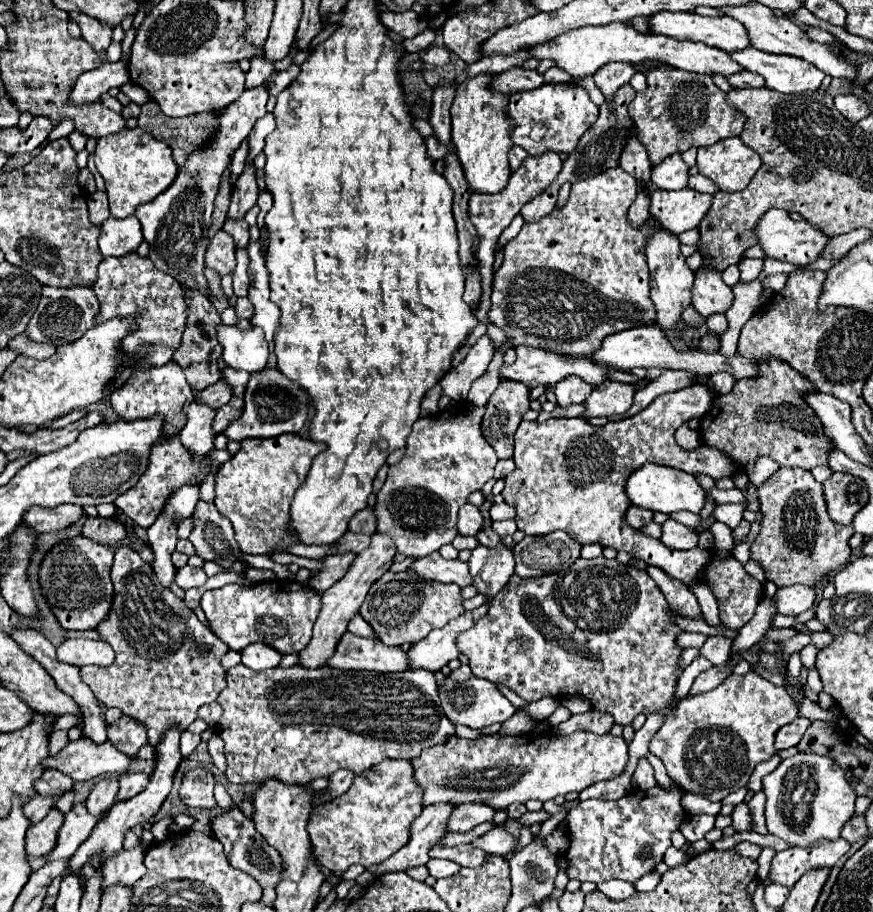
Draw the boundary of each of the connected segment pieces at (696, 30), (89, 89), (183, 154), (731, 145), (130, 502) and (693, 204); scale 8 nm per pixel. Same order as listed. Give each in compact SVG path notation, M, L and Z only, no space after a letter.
M660 12L660 14L652 14L650 18L650 32L654 34L664 34L676 40L692 40L692 42L704 42L708 46L716 46L720 50L742 50L750 44L744 26L728 16L698 16L694 12Z
M122 62L102 64L96 70L88 70L88 72L80 74L80 78L76 80L76 84L72 88L72 94L68 96L68 104L70 106L92 104L104 92L108 92L112 86L122 86L126 82L130 82L130 78L128 78L128 70Z
M150 100L142 106L142 112L138 116L138 126L142 130L146 130L148 134L152 134L156 140L166 142L172 148L172 154L174 154L178 168L184 168L186 158L190 158L192 152L202 150L208 144L208 140L212 140L216 136L220 114L222 114L222 110L208 110L204 114L190 114L190 116L184 116L184 118L168 118L160 110L160 106L156 106L156 102Z
M724 138L712 146L706 148L698 148L698 170L702 176L710 178L720 190L724 192L738 192L742 188L746 188L752 180L752 176L756 174L756 170L760 168L760 156L742 144L740 138Z
M170 438L162 444L156 444L150 452L150 460L148 460L148 468L146 472L140 476L140 480L136 482L136 486L132 486L128 492L120 494L114 504L120 512L124 512L134 524L138 526L152 526L158 518L158 514L162 512L162 506L166 502L166 498L178 490L180 486L192 482L196 478L196 484L200 484L204 480L204 476L212 470L212 462L208 456L204 456L202 460L198 456L190 456L188 450L180 444L178 438Z
M690 188L684 190L654 190L650 194L650 216L670 234L678 236L696 228L712 204L710 194L700 194Z

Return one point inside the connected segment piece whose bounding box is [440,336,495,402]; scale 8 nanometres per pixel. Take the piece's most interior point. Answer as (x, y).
(456, 385)

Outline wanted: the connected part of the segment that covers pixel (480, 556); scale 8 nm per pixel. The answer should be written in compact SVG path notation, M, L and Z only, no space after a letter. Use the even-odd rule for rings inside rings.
M480 546L472 550L472 558L468 560L470 574L474 578L474 588L492 602L500 590L508 584L510 576L514 574L514 556L510 548L486 548Z

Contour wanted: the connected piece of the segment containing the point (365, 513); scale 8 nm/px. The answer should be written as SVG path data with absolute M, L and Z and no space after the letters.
M364 508L360 510L348 526L350 532L362 532L362 534L372 534L376 530L376 518L372 514L372 508Z

